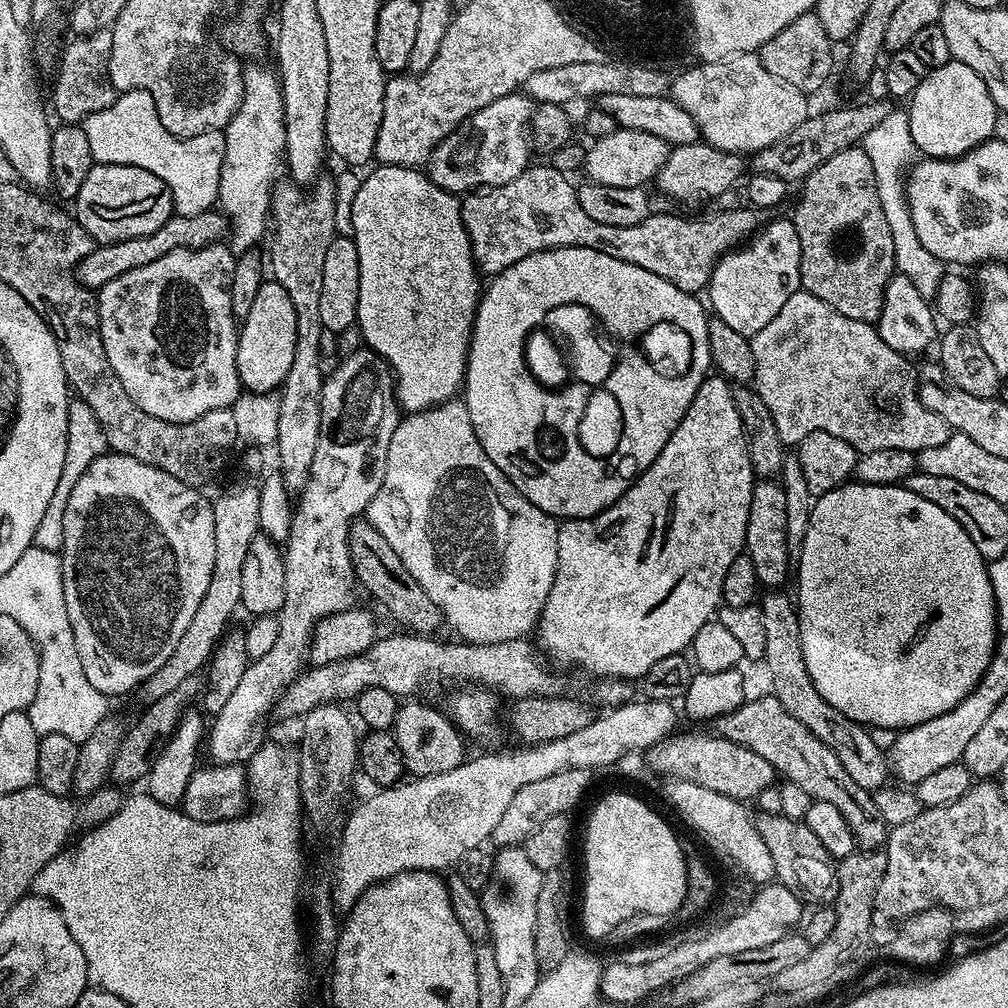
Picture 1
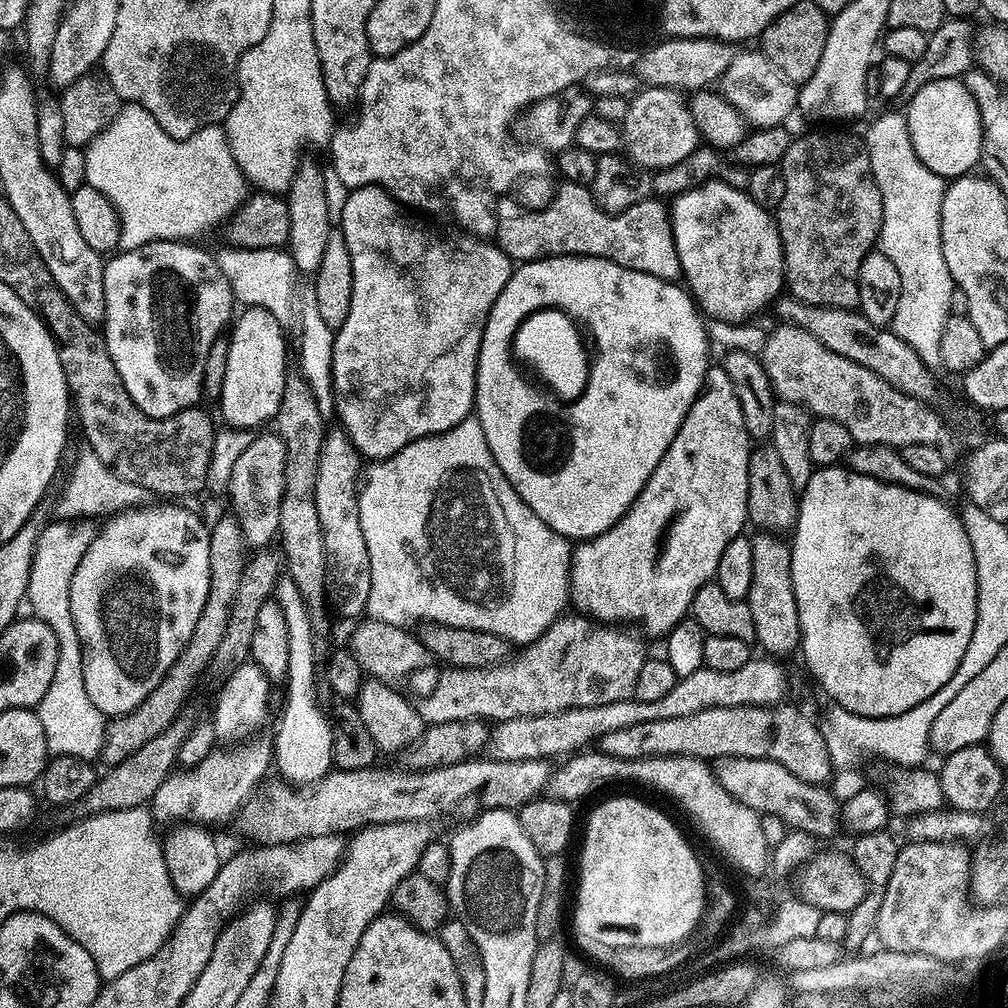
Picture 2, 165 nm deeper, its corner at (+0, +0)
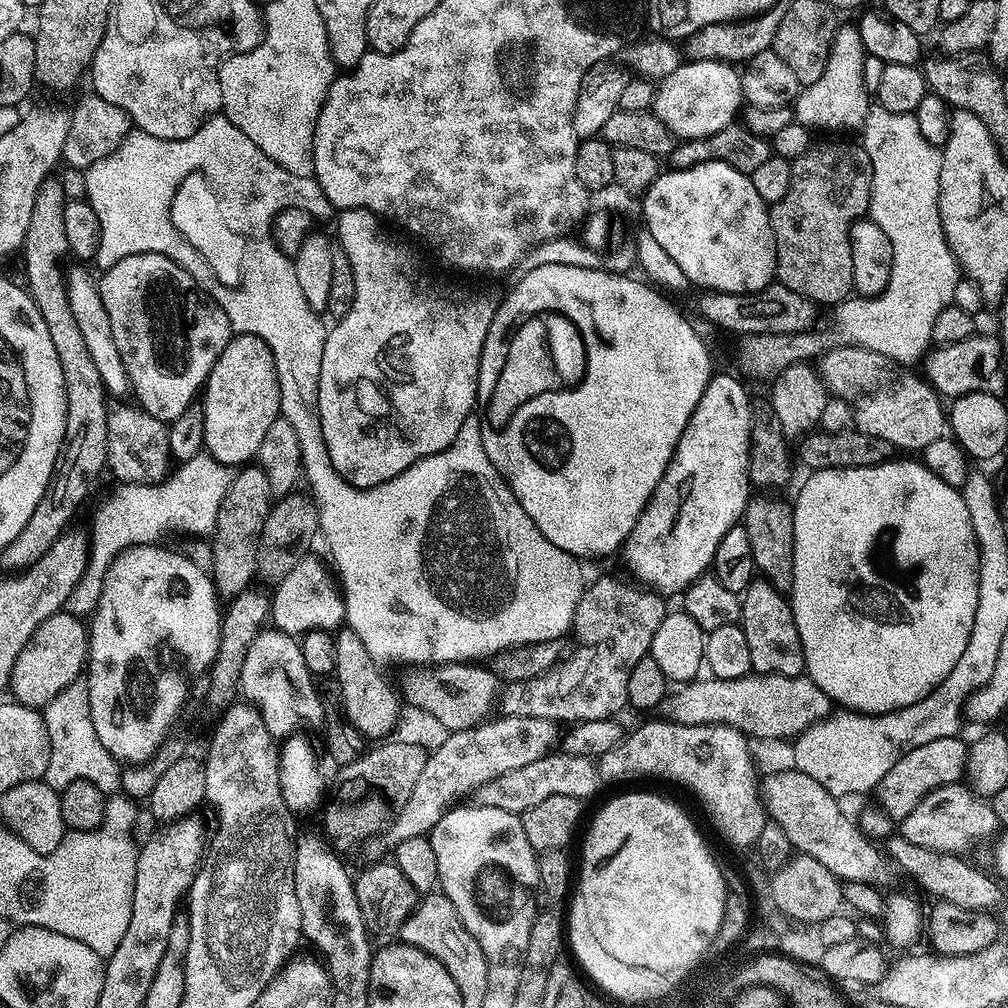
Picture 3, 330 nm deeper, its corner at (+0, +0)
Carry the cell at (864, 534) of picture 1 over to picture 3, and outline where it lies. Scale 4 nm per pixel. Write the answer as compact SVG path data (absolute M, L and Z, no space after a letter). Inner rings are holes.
M899 458L890 459L885 464L870 466L869 468L831 468L821 472L812 472L809 477L809 480L801 486L796 500L794 499L792 510L794 514L794 570L792 571L792 590L790 593L794 622L798 626L798 634L802 638L806 675L844 710L851 710L861 714L879 714L881 712L893 712L899 708L910 706L914 702L929 696L947 678L950 670L954 670L954 665L957 664L958 657L962 655L962 650L966 650L966 642L970 642L970 630L974 630L974 614L978 614L979 552L975 542L974 527L970 524L969 511L966 510L961 489L946 486L946 482L942 482L942 478L934 475L923 462L916 461L915 464L912 460L899 460Z

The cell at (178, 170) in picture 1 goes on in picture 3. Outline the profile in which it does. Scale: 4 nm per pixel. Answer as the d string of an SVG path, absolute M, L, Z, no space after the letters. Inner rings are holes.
M217 114L185 140L163 140L139 130L129 131L118 150L102 158L102 162L94 162L84 177L87 202L94 214L98 214L100 223L95 267L103 270L130 254L143 252L157 252L181 264L219 304L232 324L233 333L257 336L270 346L280 383L280 416L294 426L298 436L320 432L318 378L322 370L326 324L302 295L292 260L283 256L272 241L272 219L282 210L328 208L330 205L324 204L326 194L315 175L290 174L290 170L282 170L278 162L262 158L262 150L258 150L234 122ZM248 164L258 172L250 176L250 188L240 188L240 184L246 184L240 180L240 168L250 168ZM190 178L200 178L204 182L204 192L210 194L210 198L214 196L216 204L240 204L242 212L240 216L230 216L230 224L236 222L230 240L214 246L206 244L206 252L186 236L174 218L176 198ZM266 194L272 196L270 208L266 208ZM210 250L244 252L242 258L224 258L218 254L218 268L224 268L224 262L228 262L234 268L230 274L238 274L238 278L232 278L232 282L226 278L222 280L220 270L214 266L214 256L208 256ZM238 260L242 264L240 268Z

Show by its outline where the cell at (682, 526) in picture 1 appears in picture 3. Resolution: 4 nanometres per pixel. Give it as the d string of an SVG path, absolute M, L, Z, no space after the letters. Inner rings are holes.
M713 375L709 379L702 398L698 398L698 406L694 406L690 422L686 422L686 430L682 430L682 438L678 438L672 461L622 545L629 570L657 593L669 594L674 590L683 593L689 584L711 569L718 542L726 538L726 530L741 523L744 507L750 499L748 442L752 438L752 405L744 389L745 381L733 376Z

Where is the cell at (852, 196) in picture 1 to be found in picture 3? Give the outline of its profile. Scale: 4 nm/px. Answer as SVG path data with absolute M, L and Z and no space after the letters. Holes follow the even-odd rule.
M824 140L821 144L813 143L798 159L792 161L790 170L790 190L786 190L786 198L782 198L777 204L771 205L770 215L772 218L772 233L776 239L776 274L775 279L784 284L794 294L802 294L810 298L817 306L832 304L839 306L843 300L849 299L853 295L852 287L852 259L850 258L850 230L857 220L869 215L868 203L872 197L872 163L870 154L864 148L863 143L847 144L844 140Z

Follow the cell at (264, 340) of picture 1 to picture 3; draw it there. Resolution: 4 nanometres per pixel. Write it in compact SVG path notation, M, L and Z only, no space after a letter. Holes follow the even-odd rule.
M233 335L228 341L226 350L214 362L208 379L202 389L202 403L204 406L204 448L215 459L231 466L244 466L248 460L259 453L262 446L262 438L266 438L266 430L280 416L280 383L276 373L276 359L270 350L270 346L262 338Z

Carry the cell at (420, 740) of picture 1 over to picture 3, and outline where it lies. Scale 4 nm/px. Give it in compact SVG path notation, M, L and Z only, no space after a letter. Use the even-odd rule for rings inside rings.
M351 630L336 636L336 670L334 681L340 687L338 699L349 724L355 726L365 738L388 738L393 735L392 727L400 716L401 701L395 687L388 685L388 680L379 672L378 661L362 643L362 638ZM397 700L397 701L396 701ZM392 732L392 733L391 733Z

